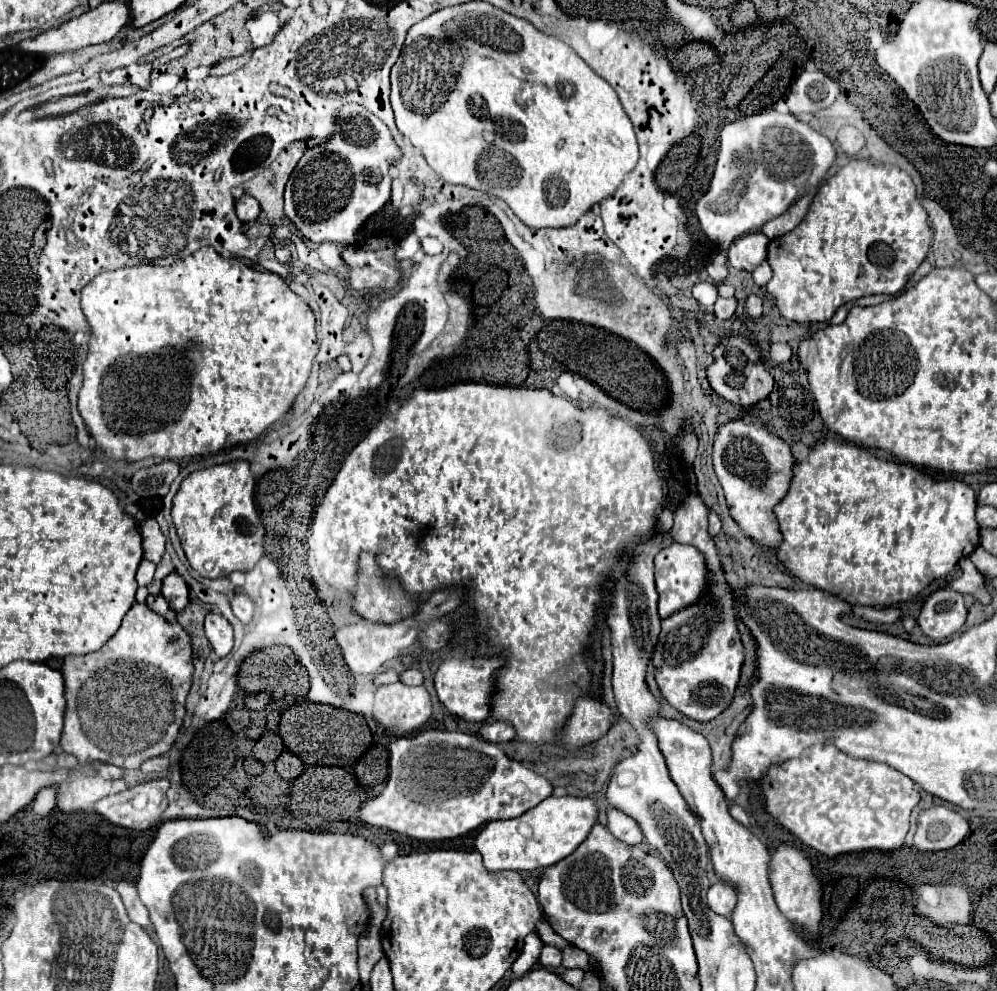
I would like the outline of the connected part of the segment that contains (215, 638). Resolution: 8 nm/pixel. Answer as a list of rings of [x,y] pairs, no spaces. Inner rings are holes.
[[[210,612],[210,614],[206,616],[204,630],[206,630],[208,640],[210,640],[212,646],[214,646],[216,656],[218,656],[218,658],[224,658],[224,656],[232,650],[232,644],[234,644],[234,634],[232,634],[230,622],[228,622],[222,614]]]

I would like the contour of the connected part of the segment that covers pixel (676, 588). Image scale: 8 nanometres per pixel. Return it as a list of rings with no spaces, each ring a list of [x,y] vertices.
[[[672,542],[668,548],[658,552],[654,564],[656,564],[656,590],[660,594],[660,600],[658,600],[658,616],[660,618],[668,618],[678,610],[696,604],[710,586],[706,558],[694,546]]]

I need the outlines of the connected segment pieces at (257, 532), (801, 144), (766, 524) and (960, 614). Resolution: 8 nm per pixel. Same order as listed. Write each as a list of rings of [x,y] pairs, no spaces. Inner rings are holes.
[[[236,460],[220,466],[212,466],[206,470],[192,472],[180,486],[178,494],[174,496],[174,508],[172,508],[172,520],[176,524],[178,538],[182,542],[182,548],[186,552],[186,558],[190,566],[204,578],[220,578],[228,576],[232,572],[248,572],[256,566],[256,562],[264,556],[264,524],[258,516],[256,504],[254,504],[254,486],[256,478],[250,472],[250,466],[246,460]]]
[[[774,108],[726,124],[710,190],[696,204],[702,232],[720,248],[728,248],[734,238],[760,230],[810,188],[818,186],[834,160],[836,152],[826,136],[792,114],[780,114]]]
[[[736,418],[718,426],[712,446],[712,464],[724,488],[730,516],[754,542],[774,552],[782,540],[774,506],[778,500],[782,500],[782,496],[786,496],[792,480],[794,456],[790,446],[778,436],[768,434],[764,426],[746,424],[744,420]]]
[[[950,588],[934,590],[922,604],[920,628],[934,642],[944,642],[960,632],[966,622],[964,596]]]

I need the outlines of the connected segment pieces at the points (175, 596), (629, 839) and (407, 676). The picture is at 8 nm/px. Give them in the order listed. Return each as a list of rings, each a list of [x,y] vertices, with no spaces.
[[[172,572],[162,580],[162,594],[166,596],[166,600],[174,612],[180,612],[190,602],[188,584],[184,582],[184,578],[178,572]]]
[[[608,808],[608,830],[626,844],[640,844],[644,840],[638,822],[618,808]]]
[[[408,668],[408,670],[404,670],[404,672],[400,674],[400,680],[402,680],[404,684],[418,686],[418,684],[422,684],[422,672],[420,672],[420,668]]]

